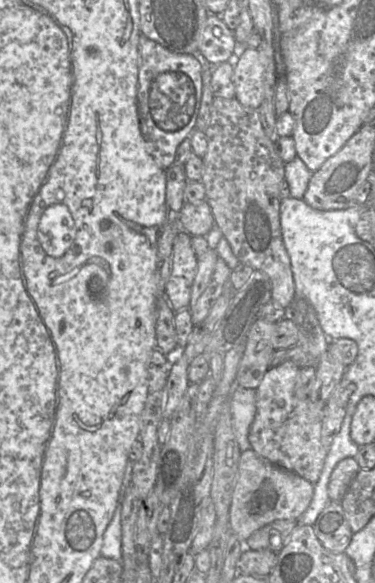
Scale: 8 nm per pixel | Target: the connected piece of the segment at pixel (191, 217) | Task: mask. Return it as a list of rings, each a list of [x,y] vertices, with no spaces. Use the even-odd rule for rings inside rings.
[[[206,200],[185,201],[178,215],[178,223],[191,236],[205,236],[215,225],[215,219]]]

